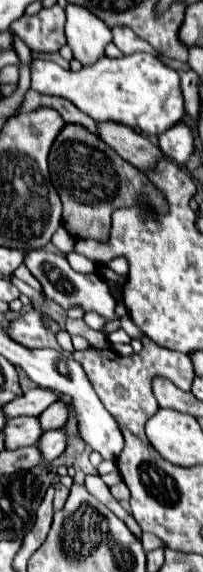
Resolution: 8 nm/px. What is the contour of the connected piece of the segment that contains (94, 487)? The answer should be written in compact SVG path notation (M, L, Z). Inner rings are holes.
M87 475L85 477L85 487L87 487L87 491L95 497L95 499L99 499L103 505L107 505L127 527L129 527L129 531L135 535L135 537L141 537L141 527L135 523L135 519L117 503L117 499L109 493L109 487L101 481L101 477L99 475Z

